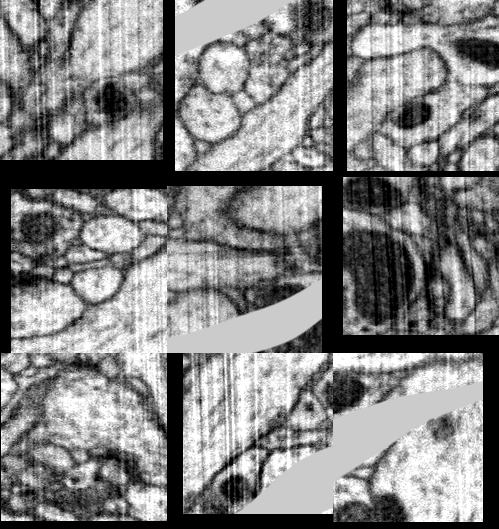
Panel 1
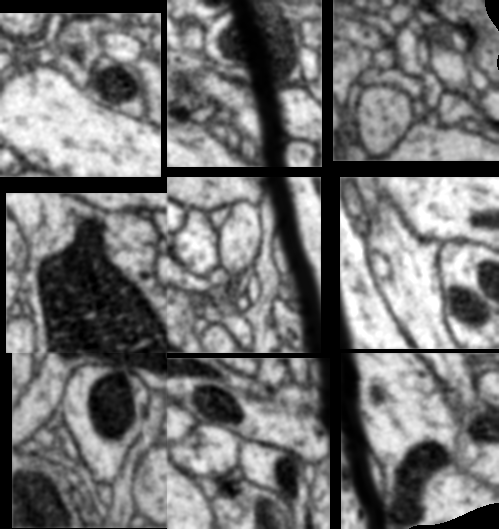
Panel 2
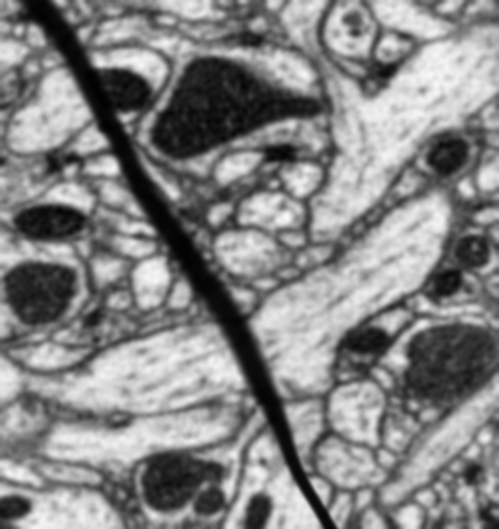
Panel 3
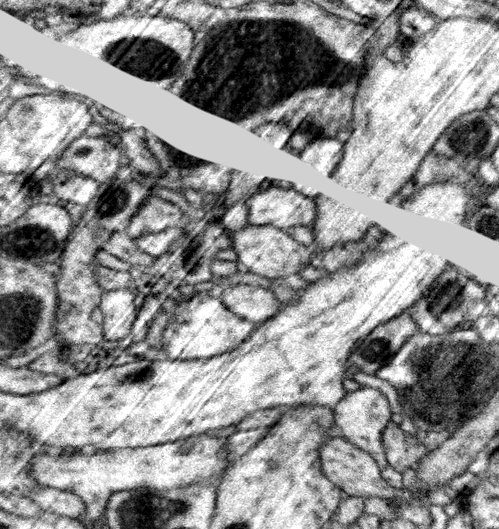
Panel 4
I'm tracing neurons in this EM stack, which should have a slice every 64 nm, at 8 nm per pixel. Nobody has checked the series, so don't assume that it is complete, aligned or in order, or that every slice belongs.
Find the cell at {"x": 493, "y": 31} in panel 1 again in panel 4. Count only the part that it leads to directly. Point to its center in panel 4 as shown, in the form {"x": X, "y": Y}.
{"x": 148, "y": 53}

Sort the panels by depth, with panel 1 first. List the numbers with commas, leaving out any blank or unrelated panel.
1, 3, 4, 2

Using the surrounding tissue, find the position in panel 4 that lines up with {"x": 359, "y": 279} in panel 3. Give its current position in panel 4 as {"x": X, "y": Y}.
{"x": 368, "y": 286}

